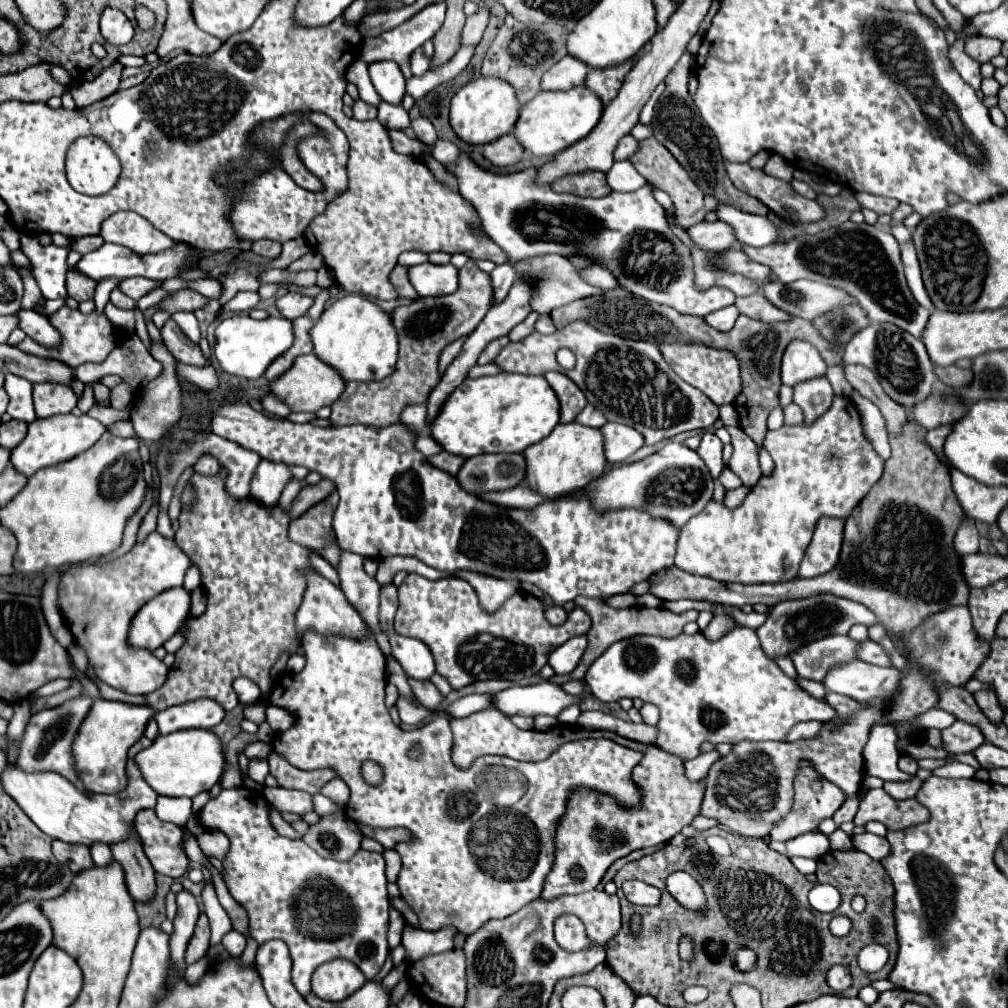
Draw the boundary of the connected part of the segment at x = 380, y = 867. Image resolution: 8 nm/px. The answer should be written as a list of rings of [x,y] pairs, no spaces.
[[[241,788],[221,790],[221,794],[209,800],[197,814],[197,822],[207,830],[219,830],[231,840],[231,848],[225,866],[225,884],[231,896],[247,910],[251,936],[263,944],[271,938],[281,938],[291,952],[293,960],[293,984],[301,994],[311,990],[311,976],[317,966],[345,958],[353,962],[367,980],[373,980],[387,958],[387,878],[383,856],[369,850],[359,850],[349,862],[337,862],[331,858],[321,858],[301,840],[289,840],[279,836],[269,818],[269,802],[261,792]]]

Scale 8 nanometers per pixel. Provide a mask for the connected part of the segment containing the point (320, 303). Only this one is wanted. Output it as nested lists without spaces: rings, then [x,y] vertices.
[[[333,284],[328,289],[322,291],[315,298],[314,304],[311,306],[311,310],[307,312],[307,316],[309,316],[309,318],[313,318],[313,320],[317,320],[317,318],[321,316],[321,312],[324,311],[324,306],[327,300],[339,292],[341,292],[341,287],[337,284]]]

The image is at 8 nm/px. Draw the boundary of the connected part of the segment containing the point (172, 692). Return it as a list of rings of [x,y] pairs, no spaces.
[[[193,474],[191,482],[197,490],[197,504],[191,510],[181,512],[175,542],[187,556],[191,556],[193,564],[197,564],[201,572],[201,586],[207,594],[207,610],[189,622],[187,640],[175,652],[177,660],[173,664],[173,672],[169,672],[165,686],[151,692],[147,700],[151,708],[163,710],[175,704],[209,696],[211,700],[217,700],[225,710],[233,710],[239,704],[237,694],[231,688],[235,678],[245,676],[253,680],[265,694],[271,688],[273,664],[281,654],[295,654],[301,646],[295,630],[295,614],[305,592],[305,578],[299,574],[299,568],[309,564],[309,556],[305,548],[289,540],[291,518],[281,506],[267,508],[251,498],[235,500],[227,496],[221,474],[215,478]]]

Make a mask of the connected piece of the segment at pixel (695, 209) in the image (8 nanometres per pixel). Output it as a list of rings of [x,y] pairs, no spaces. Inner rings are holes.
[[[653,136],[641,142],[641,148],[635,156],[629,158],[633,162],[633,166],[637,168],[637,172],[653,182],[655,186],[659,186],[659,190],[667,192],[675,204],[675,212],[677,212],[677,220],[683,228],[689,228],[697,222],[703,222],[707,212],[711,212],[715,206],[719,206],[721,202],[715,196],[709,196],[705,192],[701,192],[701,188],[697,188],[697,184],[693,184],[693,180],[689,180],[689,172],[685,172],[685,168],[681,168],[681,164],[677,164],[677,158]]]

